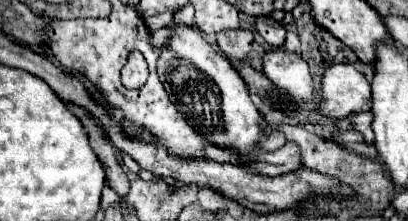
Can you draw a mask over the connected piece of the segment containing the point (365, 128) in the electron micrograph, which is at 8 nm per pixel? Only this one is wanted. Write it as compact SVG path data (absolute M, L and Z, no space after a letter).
M359 112L359 114L355 114L355 116L351 118L353 128L355 128L357 132L361 132L361 134L363 134L365 142L373 142L373 140L375 140L373 130L371 130L371 118L373 118L373 114L371 114L371 112Z

